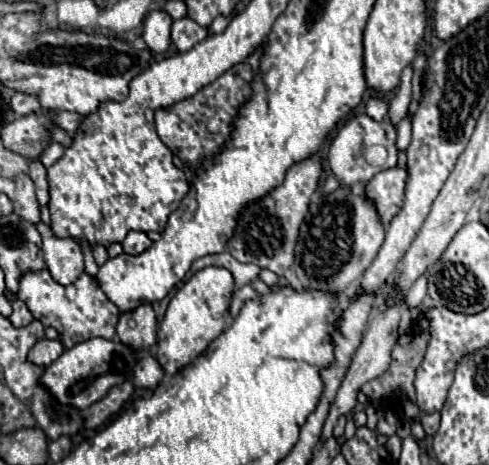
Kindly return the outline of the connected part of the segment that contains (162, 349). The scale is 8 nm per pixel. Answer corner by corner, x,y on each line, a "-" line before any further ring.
207,266
195,272
177,290
159,326
157,362
161,362
165,374
173,376
177,370
187,366
209,346
209,342
213,342
225,330
229,318
231,294
233,294
233,274
227,268
219,268
219,266

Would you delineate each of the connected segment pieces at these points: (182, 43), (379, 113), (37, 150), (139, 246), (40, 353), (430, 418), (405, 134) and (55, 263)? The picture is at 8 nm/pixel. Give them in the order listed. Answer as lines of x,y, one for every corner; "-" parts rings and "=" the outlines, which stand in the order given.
179,18
179,20
173,22
171,40
173,40
173,44
177,46
179,52
187,52
195,44
199,44
201,40
205,40
207,34
209,34
209,30
203,28
203,26
199,26
191,18
=
371,96
365,104
365,112
373,118
373,120
383,120
387,116
387,110
389,110
389,104
383,100
383,98
377,98
377,96
=
41,110
39,114
27,114
13,120
9,126
3,126
1,130
1,140
5,142
5,148
27,158
31,178
37,186
37,200
41,206
49,202
49,190
47,190
45,166
41,164
39,156
51,144
51,134
49,134
51,128
53,128
53,114
=
131,230
131,232
127,234
127,238
123,240
123,252
125,252
125,254
133,254
133,256
145,252
149,246
151,246
151,240
149,240
149,236
147,236
145,232
135,232
135,230
=
43,338
41,342
37,342
31,352
29,352
29,360
33,364
39,364
39,366
49,366
53,364
61,354
63,354
63,344
61,340
47,340
=
421,414
421,426
427,434
435,434
439,428
439,414
=
407,116
397,126
397,148
407,150
409,142
411,142
411,118
=
43,222
37,224
37,230
43,238
43,260
51,276
63,286
75,282
83,274
83,252
79,242
73,238
57,238

